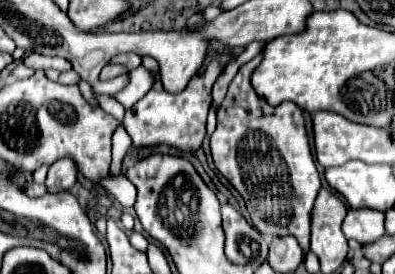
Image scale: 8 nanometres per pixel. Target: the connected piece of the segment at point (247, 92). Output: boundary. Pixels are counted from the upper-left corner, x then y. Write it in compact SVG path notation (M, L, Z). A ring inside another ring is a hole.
M256 56L248 64L242 64L238 74L230 82L226 100L218 108L218 126L210 136L212 158L218 172L226 176L228 182L242 194L246 208L250 212L250 218L262 234L274 234L274 236L292 234L298 238L304 252L308 252L310 250L310 210L314 206L322 180L310 150L304 110L294 102L282 102L278 106L270 106L262 98L258 98L256 90L252 88L250 76L260 62L262 62L262 56Z

